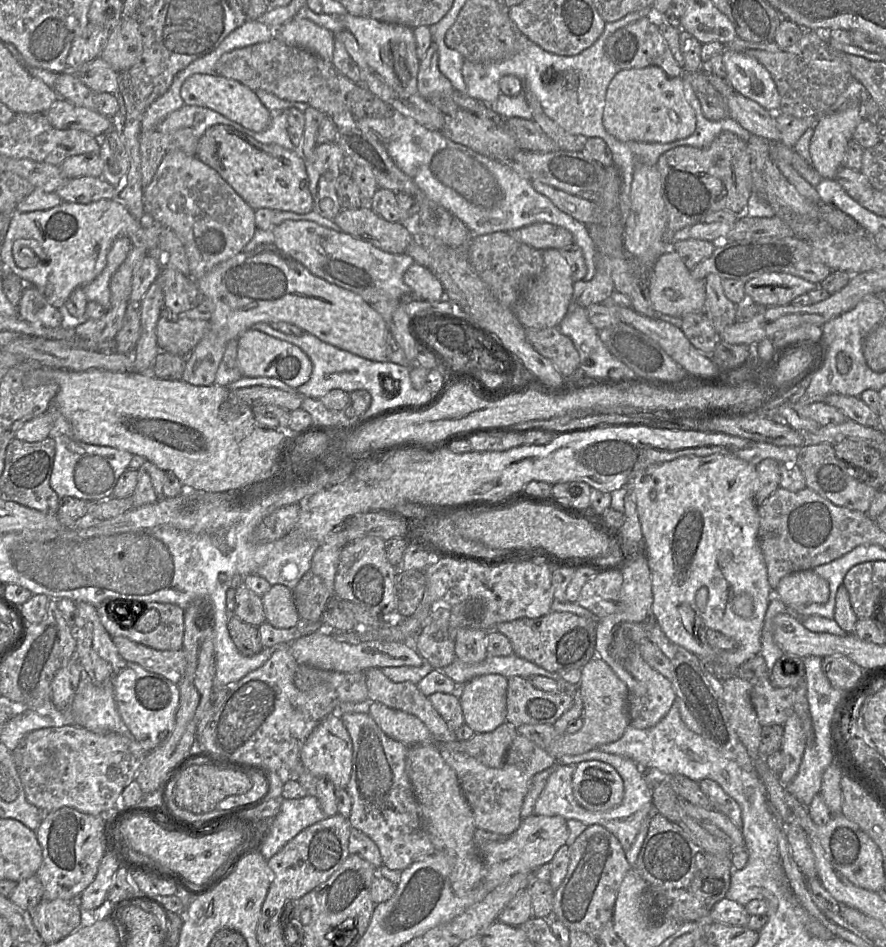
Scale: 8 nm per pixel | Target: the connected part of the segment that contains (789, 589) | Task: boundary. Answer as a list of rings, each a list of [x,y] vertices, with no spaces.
[[[801,570],[783,577],[773,593],[786,610],[796,614],[802,606],[826,603],[830,588],[828,582],[813,570]]]

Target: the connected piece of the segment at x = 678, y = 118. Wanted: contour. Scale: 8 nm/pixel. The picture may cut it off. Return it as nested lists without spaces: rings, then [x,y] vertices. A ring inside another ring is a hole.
[[[658,66],[620,70],[606,94],[603,124],[622,142],[668,143],[690,137],[697,126],[694,109],[687,100],[683,76],[671,77]]]

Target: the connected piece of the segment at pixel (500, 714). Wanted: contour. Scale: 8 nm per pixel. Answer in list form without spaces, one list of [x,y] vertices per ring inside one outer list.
[[[500,674],[481,675],[461,685],[464,720],[474,733],[491,732],[506,723],[507,685]]]

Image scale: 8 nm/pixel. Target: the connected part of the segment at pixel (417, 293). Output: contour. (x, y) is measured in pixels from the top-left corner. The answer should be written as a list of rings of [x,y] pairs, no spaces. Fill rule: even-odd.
[[[414,262],[404,274],[404,282],[417,299],[430,302],[441,302],[445,293],[440,280],[432,271]]]

